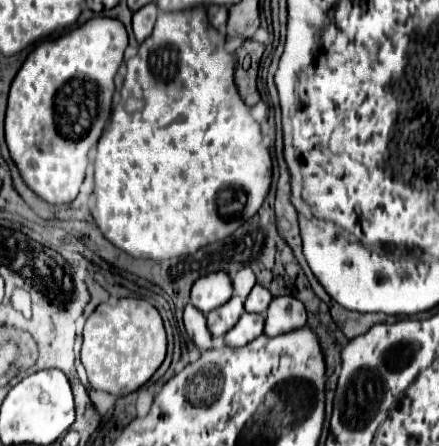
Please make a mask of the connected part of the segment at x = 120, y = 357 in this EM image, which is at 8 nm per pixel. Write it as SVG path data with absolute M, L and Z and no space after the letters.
M119 299L115 305L111 303L101 303L87 319L83 327L83 347L81 347L81 361L83 367L87 369L89 385L99 391L107 391L111 395L123 397L133 391L137 391L141 385L145 385L151 375L159 369L159 365L165 359L165 349L167 349L167 339L165 339L165 329L159 311L143 301L143 299Z

